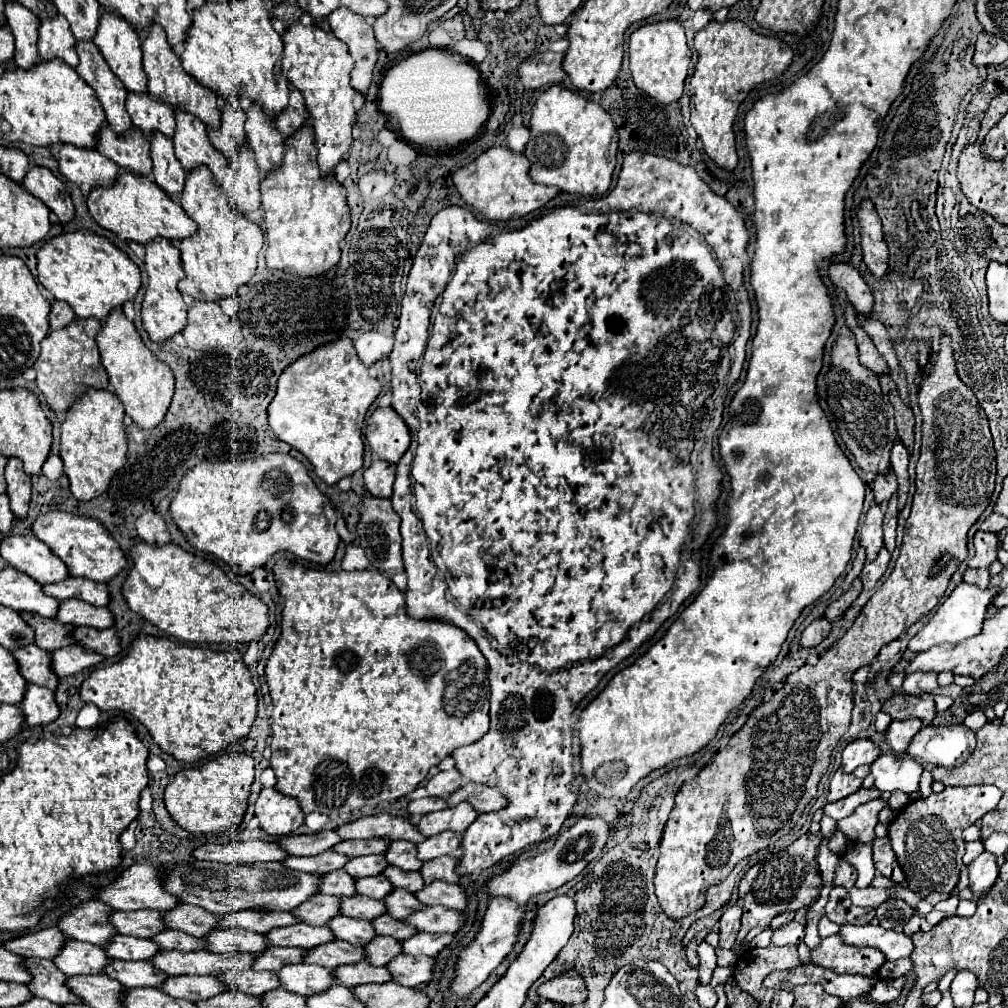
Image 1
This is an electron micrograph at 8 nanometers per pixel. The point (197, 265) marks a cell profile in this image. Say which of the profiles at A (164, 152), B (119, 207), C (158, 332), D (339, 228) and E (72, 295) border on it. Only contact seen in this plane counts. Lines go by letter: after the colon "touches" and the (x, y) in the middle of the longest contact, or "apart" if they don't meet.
A: touches (183, 185)
B: touches (188, 217)
C: touches (182, 278)
D: touches (263, 234)
E: apart

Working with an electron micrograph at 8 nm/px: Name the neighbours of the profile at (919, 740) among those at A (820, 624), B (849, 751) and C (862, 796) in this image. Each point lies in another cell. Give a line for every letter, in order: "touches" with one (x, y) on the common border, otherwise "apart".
A: apart
B: apart
C: apart

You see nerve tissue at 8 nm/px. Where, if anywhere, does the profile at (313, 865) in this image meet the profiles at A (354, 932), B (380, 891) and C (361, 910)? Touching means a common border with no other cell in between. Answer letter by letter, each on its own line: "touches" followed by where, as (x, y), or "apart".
A: apart
B: apart
C: apart

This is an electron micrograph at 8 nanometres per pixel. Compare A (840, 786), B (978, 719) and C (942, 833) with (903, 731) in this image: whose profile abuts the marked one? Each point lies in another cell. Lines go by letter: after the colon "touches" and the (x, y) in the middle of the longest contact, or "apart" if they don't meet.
A: apart
B: apart
C: apart

